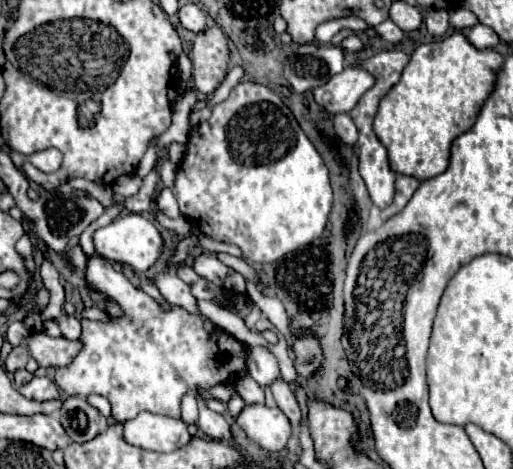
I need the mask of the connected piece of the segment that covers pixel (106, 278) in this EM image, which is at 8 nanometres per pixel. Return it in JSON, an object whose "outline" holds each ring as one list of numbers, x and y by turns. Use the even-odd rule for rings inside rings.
{"outline":[[94,255,88,259,86,269,86,281,90,291,102,293,106,299,118,303,122,309,122,317,110,317,110,321,82,321,82,335,80,343,82,349,72,359,70,365,56,369,54,383,66,393,66,395,102,395,112,405,112,419,118,423,126,423,128,419,134,419,142,411,166,415,172,419,180,419,180,403,182,397,190,391,208,391,210,387,218,383,232,383,240,375,248,371,248,349,244,343,240,343,234,335,228,331,214,327,208,331,204,327,204,317,188,313,182,307,170,307,168,311,162,309,156,299,134,287,122,273,112,269,110,261,104,261,102,257]]}

